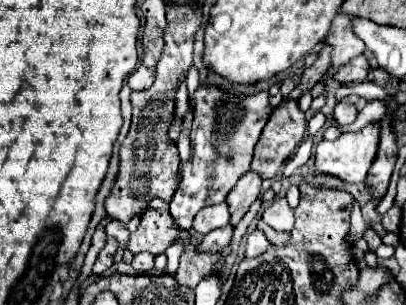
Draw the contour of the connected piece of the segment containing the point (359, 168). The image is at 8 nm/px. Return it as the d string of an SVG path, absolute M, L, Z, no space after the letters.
M369 122L355 134L341 134L337 140L321 140L317 144L315 170L339 176L345 182L365 180L381 140L381 126Z

